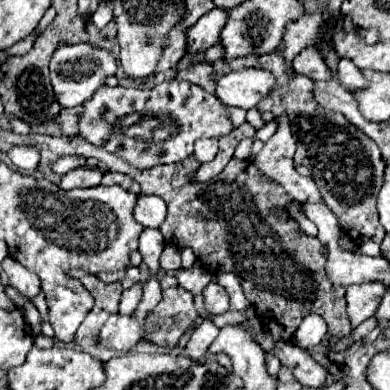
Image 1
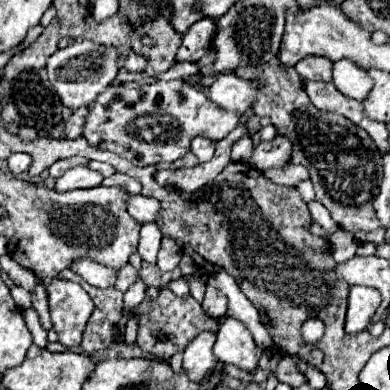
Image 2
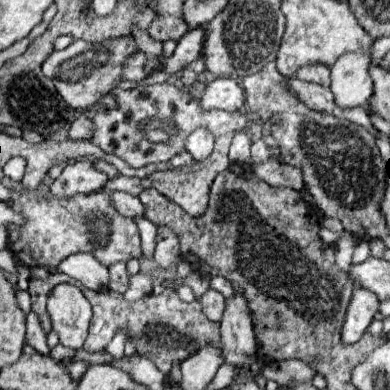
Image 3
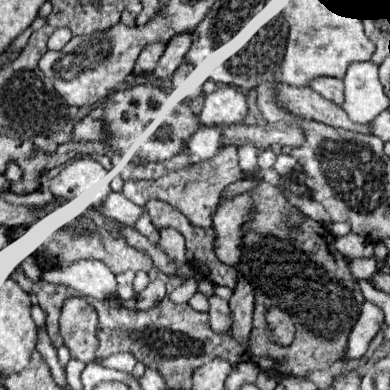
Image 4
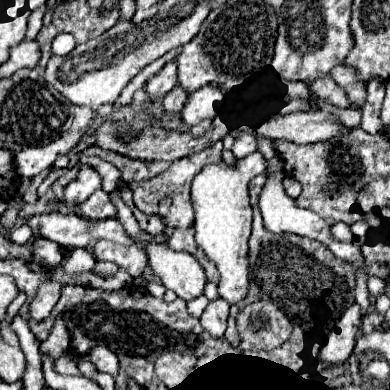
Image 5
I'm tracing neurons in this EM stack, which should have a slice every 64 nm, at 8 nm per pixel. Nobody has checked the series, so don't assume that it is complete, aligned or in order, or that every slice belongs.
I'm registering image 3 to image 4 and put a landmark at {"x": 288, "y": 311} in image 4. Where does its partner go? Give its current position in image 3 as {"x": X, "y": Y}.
{"x": 282, "y": 306}

